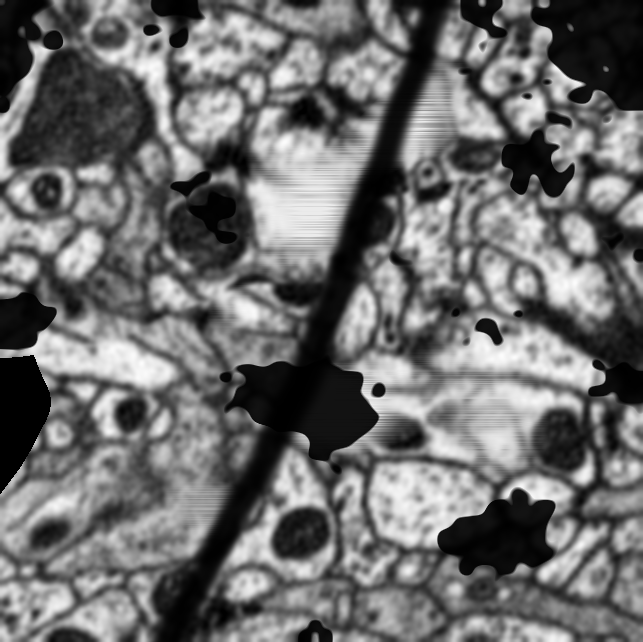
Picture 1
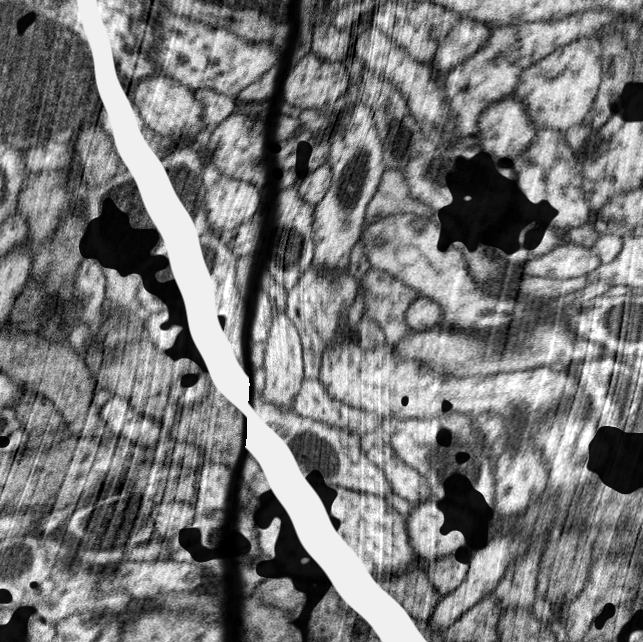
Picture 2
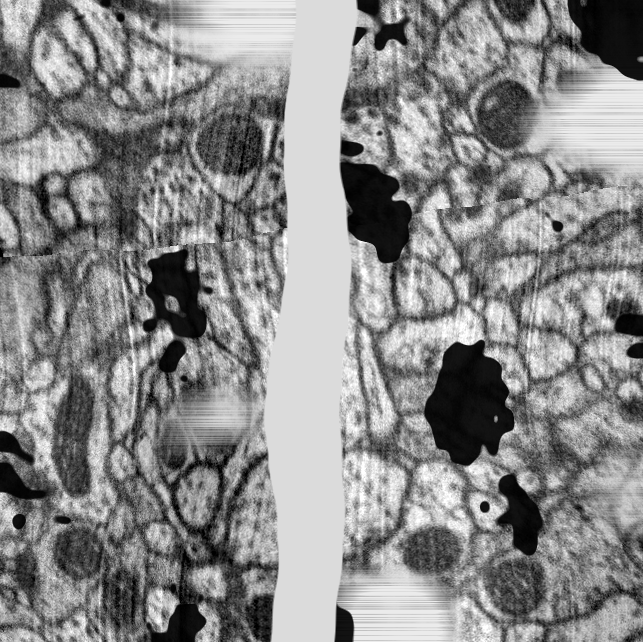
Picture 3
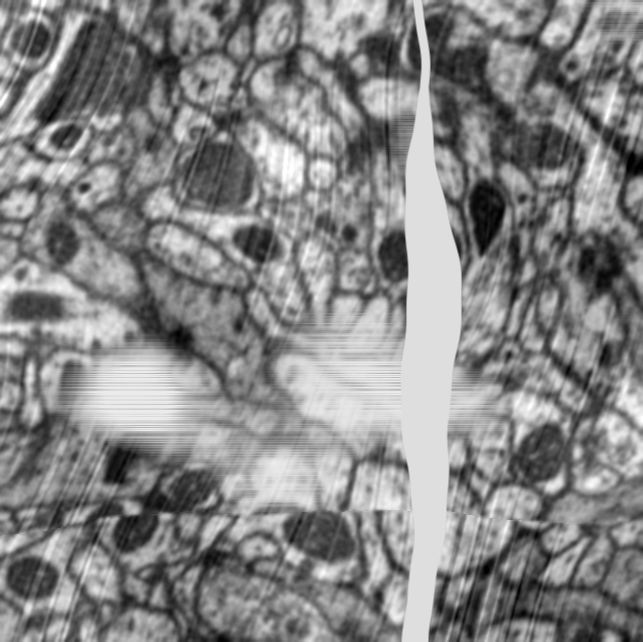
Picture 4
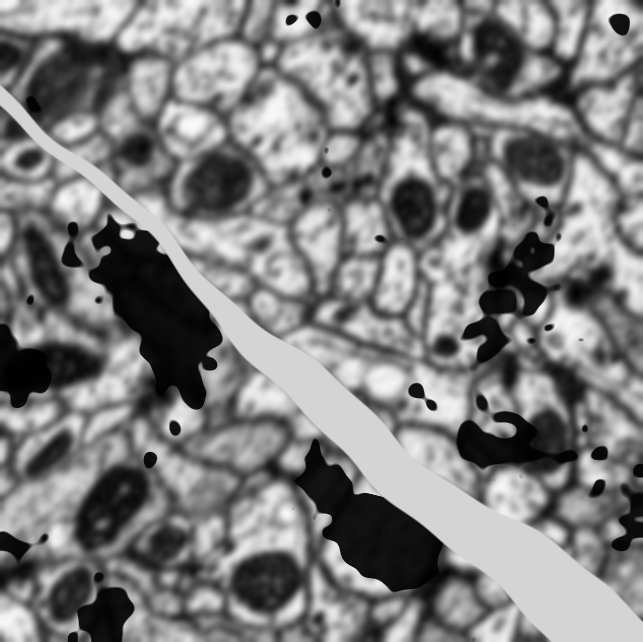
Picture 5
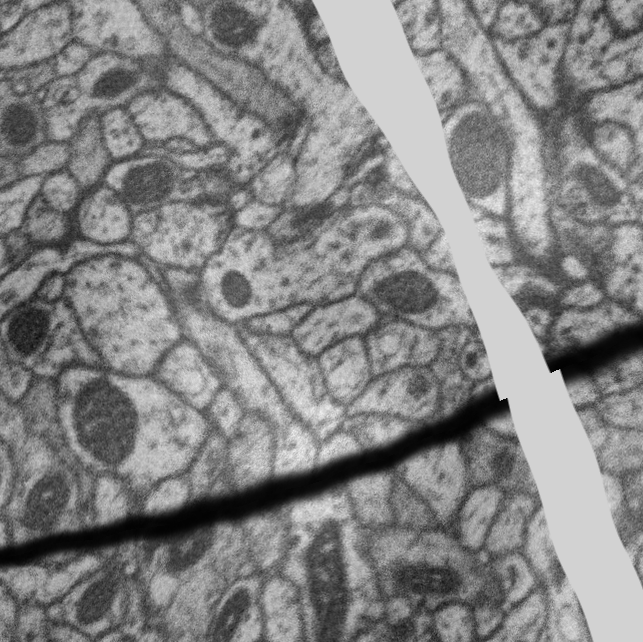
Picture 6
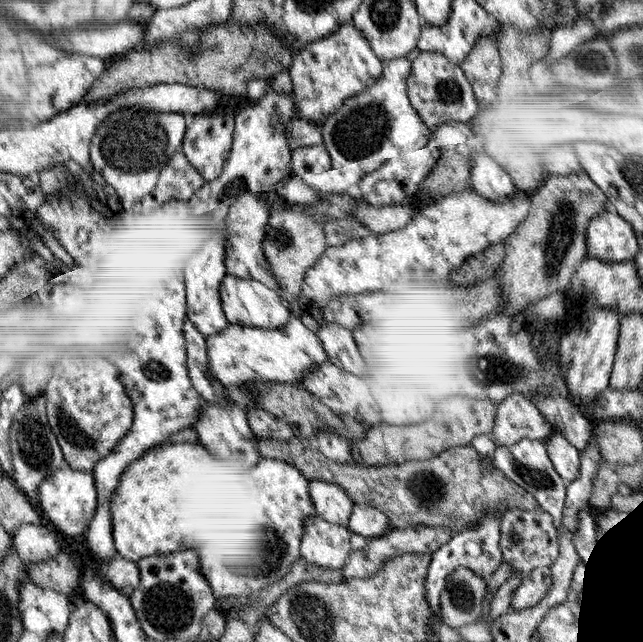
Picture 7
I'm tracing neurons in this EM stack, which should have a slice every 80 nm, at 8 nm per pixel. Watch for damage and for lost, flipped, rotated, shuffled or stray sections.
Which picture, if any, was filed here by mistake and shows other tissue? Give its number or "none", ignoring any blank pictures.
none

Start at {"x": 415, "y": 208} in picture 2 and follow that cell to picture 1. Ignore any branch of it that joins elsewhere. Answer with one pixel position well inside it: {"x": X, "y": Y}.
{"x": 481, "y": 187}

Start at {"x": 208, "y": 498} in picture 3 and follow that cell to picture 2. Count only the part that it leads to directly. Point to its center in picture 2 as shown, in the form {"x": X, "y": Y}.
{"x": 434, "y": 529}

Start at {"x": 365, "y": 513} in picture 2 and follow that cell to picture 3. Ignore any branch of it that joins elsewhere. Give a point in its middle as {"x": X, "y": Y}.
{"x": 352, "y": 503}

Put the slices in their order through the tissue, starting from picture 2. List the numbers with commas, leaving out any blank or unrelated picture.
2, 1, 4, 5, 6, 7, 3

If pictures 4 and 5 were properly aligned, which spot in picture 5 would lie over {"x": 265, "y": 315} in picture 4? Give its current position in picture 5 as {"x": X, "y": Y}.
{"x": 274, "y": 306}

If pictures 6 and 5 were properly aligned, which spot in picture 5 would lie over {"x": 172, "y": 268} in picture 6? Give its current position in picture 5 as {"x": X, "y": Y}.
{"x": 462, "y": 411}

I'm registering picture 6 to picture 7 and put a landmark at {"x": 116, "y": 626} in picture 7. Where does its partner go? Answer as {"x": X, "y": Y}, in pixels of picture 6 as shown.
{"x": 4, "y": 285}

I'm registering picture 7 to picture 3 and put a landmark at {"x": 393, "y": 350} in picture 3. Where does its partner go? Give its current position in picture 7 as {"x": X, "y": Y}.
{"x": 228, "y": 350}

